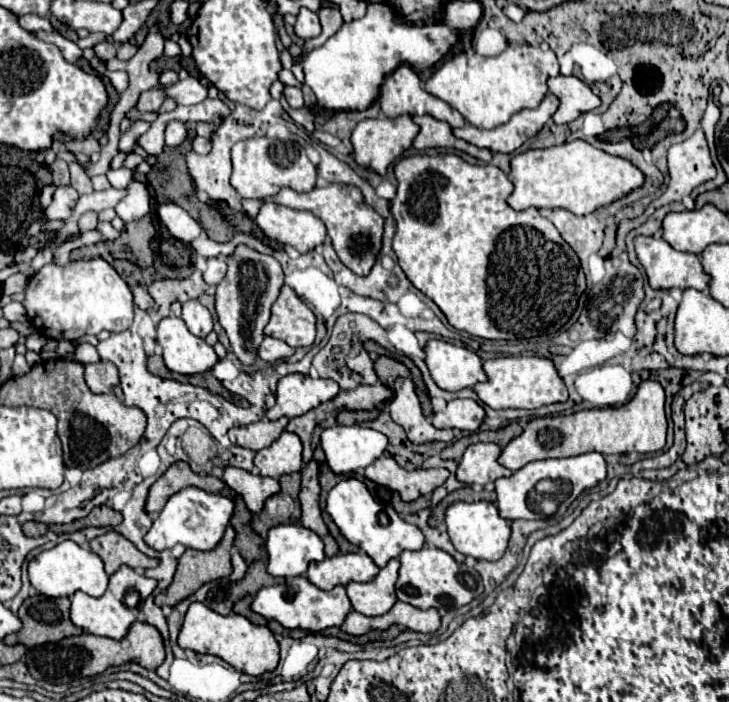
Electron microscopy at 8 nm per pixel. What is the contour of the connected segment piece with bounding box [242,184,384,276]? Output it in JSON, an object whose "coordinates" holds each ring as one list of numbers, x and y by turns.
{"coordinates":[[328,184,324,188,314,188,312,192,294,192,292,188,282,188,278,194,264,198,264,200,242,200,242,206,246,210,246,214,254,220,260,206,270,200,274,204,284,204,288,208,294,210,310,210,314,216,318,216,326,230,328,236,332,240,332,246,338,254,338,258,356,274,366,276,370,272,370,268,376,262,376,254,380,252,382,246,382,228,384,228,384,220,382,216,364,202,364,196,360,194,360,190,356,186,350,184]]}

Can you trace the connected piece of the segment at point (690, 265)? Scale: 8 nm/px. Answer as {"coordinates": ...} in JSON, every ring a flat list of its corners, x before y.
{"coordinates":[[636,236,634,238,634,248,636,248,636,256,638,256,640,264,646,270,648,284,652,288,660,288,660,290,668,290,668,288,706,290,708,288,710,278,708,278,708,274,704,274,700,258,696,254,678,252,664,238,656,238,656,236]]}

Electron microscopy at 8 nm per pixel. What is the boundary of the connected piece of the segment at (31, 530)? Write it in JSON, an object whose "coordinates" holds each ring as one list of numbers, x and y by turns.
{"coordinates":[[26,522,22,526,22,530,24,530,26,536,42,536,42,534,48,532,48,526,46,524,40,524,40,522]]}

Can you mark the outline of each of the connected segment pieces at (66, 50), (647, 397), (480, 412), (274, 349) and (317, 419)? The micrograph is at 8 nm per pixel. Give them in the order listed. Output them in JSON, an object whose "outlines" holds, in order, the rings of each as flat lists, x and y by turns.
{"outlines":[[[34,32,34,34,36,34,40,40,44,40,44,42,56,44,56,46,60,48,62,56,64,56,68,62,72,62,72,64,82,56,80,46,78,46,76,42,72,42,72,40,64,38,64,36,60,36,60,34,48,34,48,32]],[[644,380,640,382,636,394,624,406,580,410,568,416,534,418,528,422,520,436,516,436,502,448,498,462,514,472,534,460,568,458,586,452,600,452,604,456,626,452,658,452,666,444,665,399,664,388,660,386,660,382]],[[450,400,442,412,432,416,436,428,458,428,476,432,484,420,484,408,474,400]],[[264,336,260,348,258,348,258,356,264,360,264,362,278,362,278,360,284,360,288,356,294,354,294,348,290,348,286,342,282,340,276,340,272,336]],[[314,408,314,410,310,410,310,412,302,414,302,416,292,418,292,420,288,422,288,426,286,426,286,430,296,432,296,434,300,436,300,440,302,440,302,444,304,444,304,454,302,454,302,456,304,456,304,462,308,462,308,460,312,458,312,452,314,452,314,448,312,448,312,434,314,434,314,428,316,428,322,420,324,420,324,416,320,416,318,410]]]}

